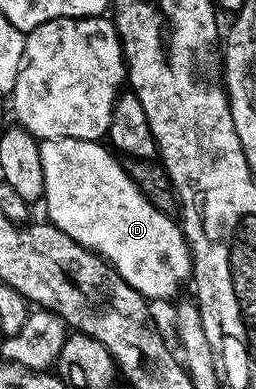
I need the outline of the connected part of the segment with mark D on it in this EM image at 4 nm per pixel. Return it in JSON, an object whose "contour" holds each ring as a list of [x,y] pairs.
{"contour":[[[44,138],[40,141],[41,168],[45,172],[43,198],[47,202],[46,217],[50,225],[115,267],[116,272],[143,298],[171,298],[193,278],[191,249],[187,246],[182,225],[172,215],[153,208],[151,201],[139,191],[139,185],[127,174],[126,165],[122,161],[119,163],[120,159],[103,145],[102,141],[72,138]]]}

